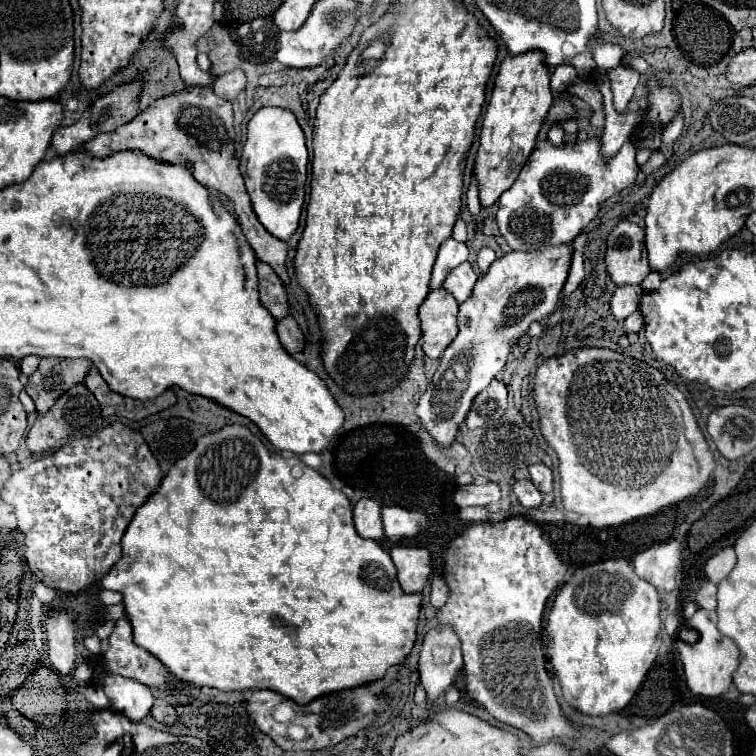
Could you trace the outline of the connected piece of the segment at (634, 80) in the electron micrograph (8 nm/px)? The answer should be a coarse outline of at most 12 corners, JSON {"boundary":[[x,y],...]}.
{"boundary":[[611,68],[615,110],[625,112],[639,84],[639,72]]}

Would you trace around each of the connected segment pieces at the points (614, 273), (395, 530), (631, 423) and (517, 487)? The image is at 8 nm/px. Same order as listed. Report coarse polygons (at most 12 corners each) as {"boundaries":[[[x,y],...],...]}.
{"boundaries":[[[621,220],[607,236],[615,286],[647,278],[645,230]],[[385,506],[383,528],[391,536],[411,538],[427,528],[425,514]],[[607,348],[533,392],[563,506],[595,528],[697,494],[687,398]],[[523,478],[513,484],[517,500],[525,508],[537,508],[543,494]]]}

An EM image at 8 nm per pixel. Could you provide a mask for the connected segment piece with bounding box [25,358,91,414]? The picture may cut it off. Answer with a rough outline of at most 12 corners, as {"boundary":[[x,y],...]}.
{"boundary":[[41,358],[25,392],[47,412],[73,384],[83,382],[85,358]]}

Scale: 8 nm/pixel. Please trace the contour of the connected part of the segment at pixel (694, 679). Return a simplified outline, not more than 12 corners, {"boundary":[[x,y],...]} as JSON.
{"boundary":[[699,608],[685,626],[695,644],[677,642],[689,690],[725,694],[739,664],[717,614]]}

